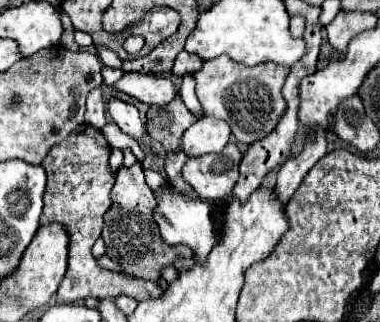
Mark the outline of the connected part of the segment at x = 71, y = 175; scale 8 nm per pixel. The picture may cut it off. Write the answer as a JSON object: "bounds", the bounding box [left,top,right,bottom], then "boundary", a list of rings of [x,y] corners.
{"bounds":[41,125,163,303],"boundary":[[[79,125],[79,129],[75,129],[65,141],[55,145],[41,163],[47,171],[47,189],[43,197],[45,207],[41,213],[41,225],[55,223],[55,221],[63,223],[71,239],[69,267],[57,291],[59,303],[73,303],[73,301],[83,301],[89,297],[115,299],[119,295],[145,301],[145,299],[163,295],[163,289],[157,283],[107,271],[99,267],[95,257],[91,255],[91,245],[101,235],[103,213],[111,205],[109,193],[115,183],[115,175],[111,173],[107,165],[109,153],[111,153],[111,147],[99,129],[95,129],[93,125]]]}

